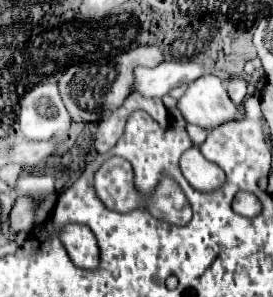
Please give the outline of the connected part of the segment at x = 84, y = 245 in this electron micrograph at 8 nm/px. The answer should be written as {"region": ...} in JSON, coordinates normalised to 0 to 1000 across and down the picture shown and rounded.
{"region":[[[238,758],[216,771],[216,805],[238,825],[260,879],[289,906],[341,912],[363,892],[363,832],[341,778],[319,758]]]}

